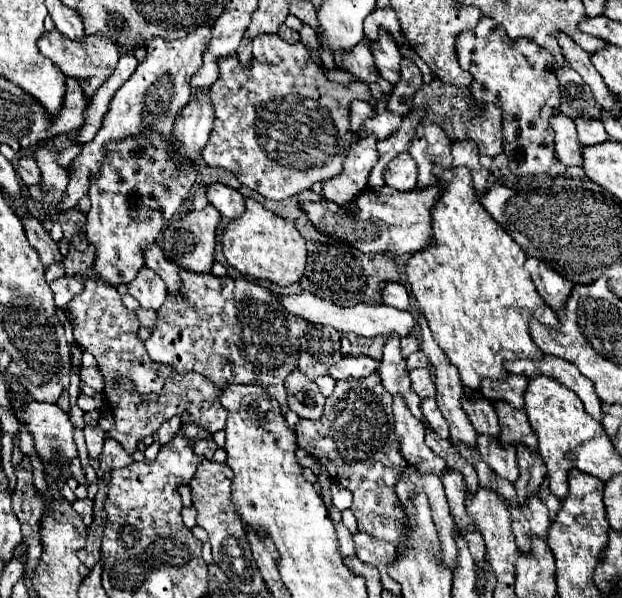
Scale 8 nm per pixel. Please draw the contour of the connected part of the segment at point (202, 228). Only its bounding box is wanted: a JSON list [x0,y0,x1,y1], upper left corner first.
[162,204,220,274]

